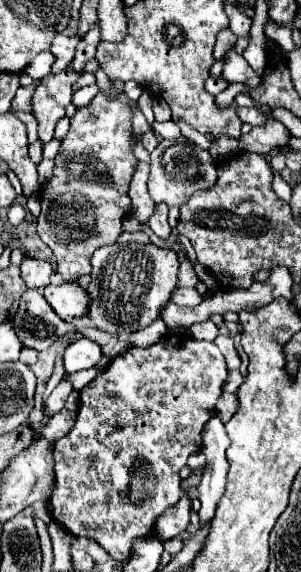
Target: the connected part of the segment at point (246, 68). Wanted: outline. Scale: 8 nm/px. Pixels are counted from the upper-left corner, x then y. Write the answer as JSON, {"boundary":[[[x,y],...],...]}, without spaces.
{"boundary":[[[234,49],[226,53],[226,65],[222,77],[230,83],[244,83],[248,89],[256,89],[262,85],[262,77],[246,63],[242,55],[236,55]]]}

